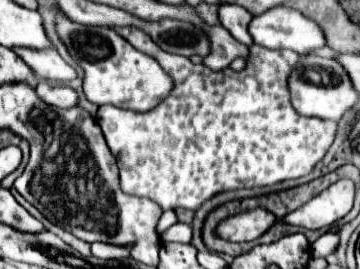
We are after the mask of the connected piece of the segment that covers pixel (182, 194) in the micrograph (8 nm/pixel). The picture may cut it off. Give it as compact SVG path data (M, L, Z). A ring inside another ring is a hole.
M116 28L116 32L124 40L134 44L136 50L158 60L164 72L172 76L174 84L170 96L166 96L158 104L158 108L152 108L148 112L135 112L116 106L98 108L96 120L102 128L110 152L120 166L120 186L126 194L146 196L152 202L160 204L162 210L174 210L178 206L196 210L204 200L222 190L270 186L282 180L306 176L328 152L336 134L336 122L322 118L304 118L290 104L286 78L298 62L296 52L268 50L254 44L248 48L244 70L236 72L232 68L224 68L215 72L204 64L192 64L186 56L164 52L152 42L146 32L140 32L140 28Z

